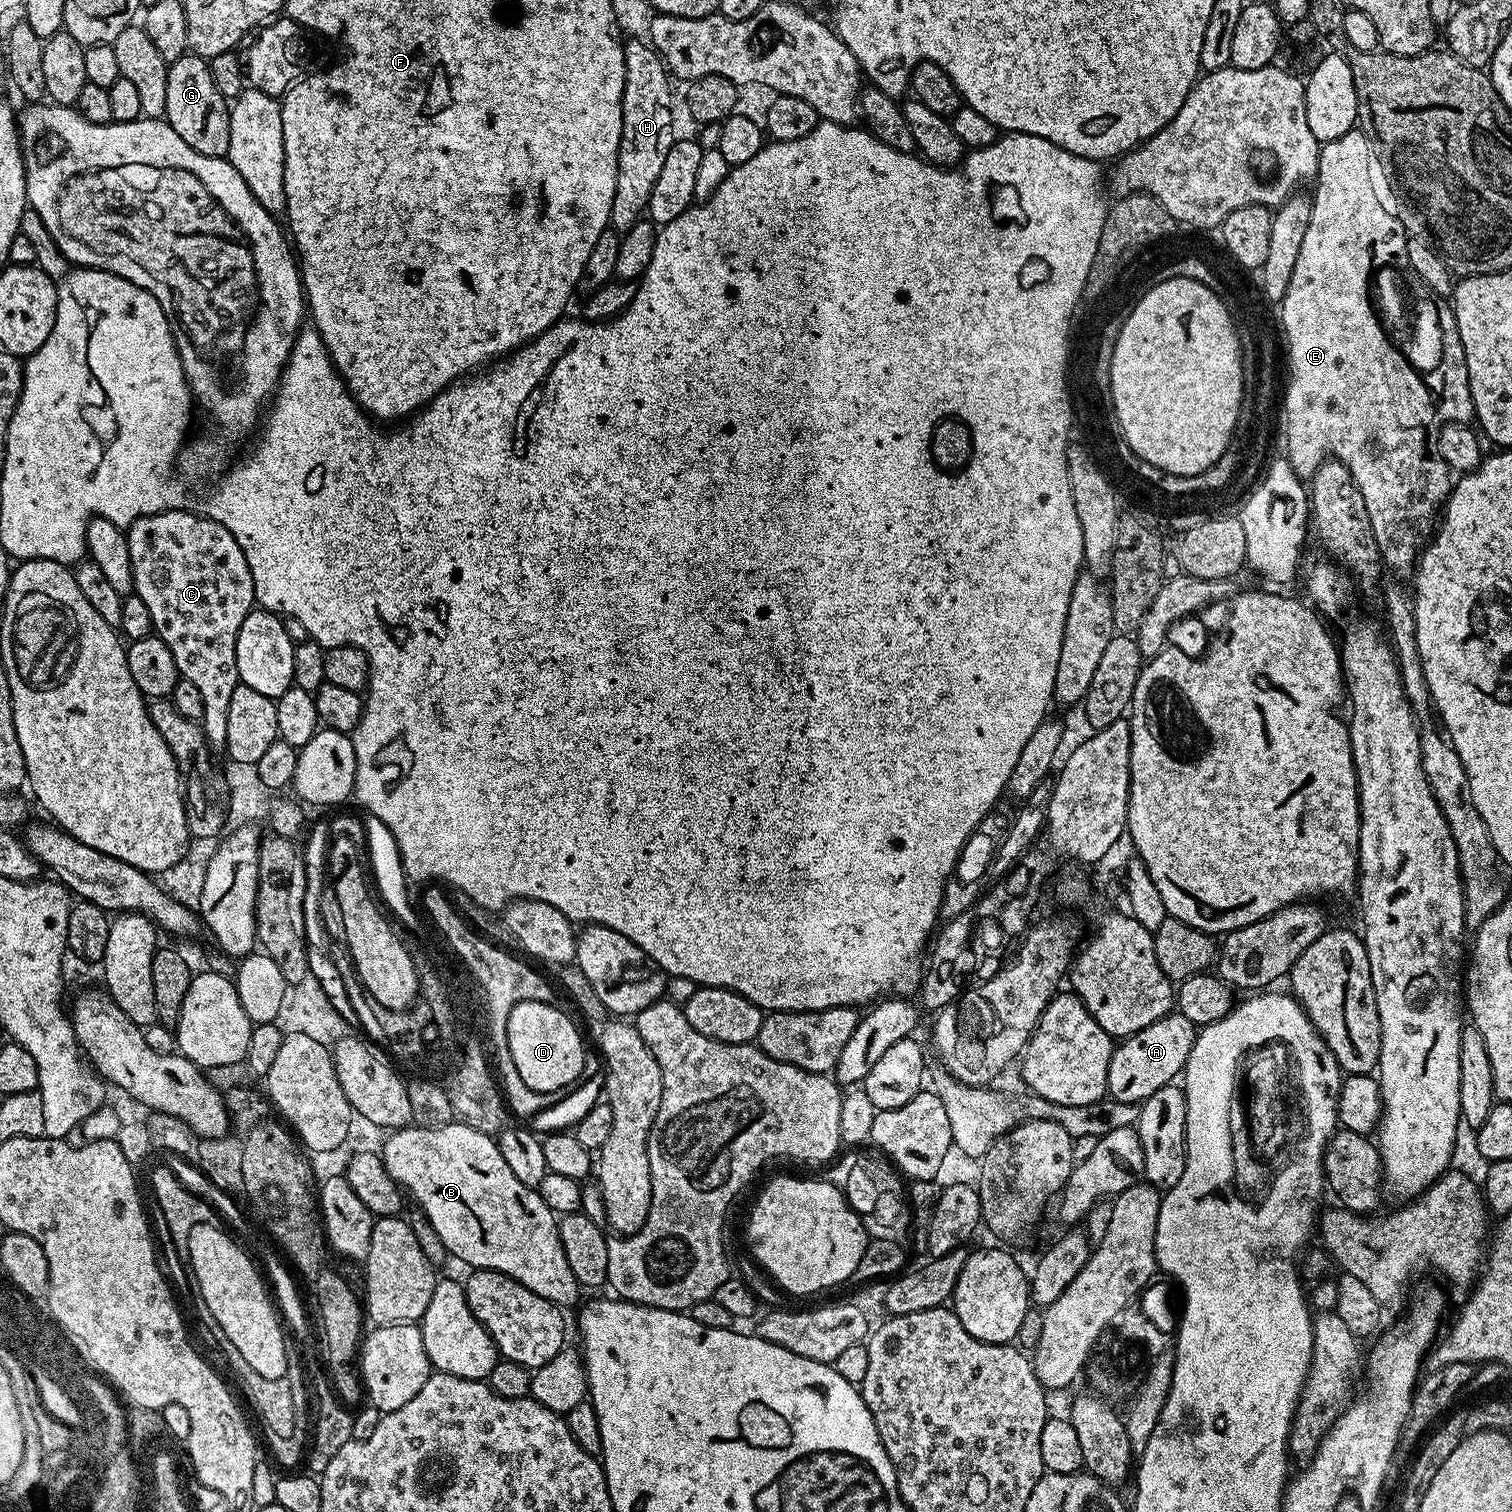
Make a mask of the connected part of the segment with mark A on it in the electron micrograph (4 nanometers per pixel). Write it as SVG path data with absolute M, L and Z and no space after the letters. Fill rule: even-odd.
M1173 1010L1158 1022L1146 1026L1146 1030L1138 1030L1134 1035L1121 1039L1115 1045L1110 1058L1108 1096L1111 1099L1116 1099L1120 1104L1136 1106L1146 1098L1150 1098L1150 1094L1154 1094L1158 1089L1165 1088L1167 1084L1173 1083L1183 1073L1186 1062L1190 1058L1190 1050L1194 1050L1197 1031L1197 1024L1190 1022L1190 1018L1186 1018L1179 1010Z

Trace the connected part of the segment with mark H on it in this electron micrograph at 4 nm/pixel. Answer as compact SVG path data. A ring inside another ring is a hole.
M628 38L623 41L624 45L624 65L626 74L624 75L624 93L622 94L622 138L620 139L620 149L618 150L618 170L616 171L616 185L614 186L614 202L610 210L610 224L615 231L623 234L630 230L647 213L650 202L650 190L654 190L654 182L658 182L658 174L662 171L662 166L666 163L666 154L670 154L670 146L674 143L672 136L672 84L669 73L666 71L664 61L661 60L655 48L647 39Z

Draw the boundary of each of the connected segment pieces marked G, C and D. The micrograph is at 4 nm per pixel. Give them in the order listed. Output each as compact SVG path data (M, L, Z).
M186 54L171 61L166 78L166 119L174 134L198 154L227 157L230 146L230 104L214 86L212 65L205 57Z
M184 511L159 512L153 516L138 518L128 525L126 531L128 533L128 545L130 546L132 586L134 594L138 598L142 598L142 602L146 602L146 610L150 610L153 633L160 636L162 642L166 642L166 646L170 646L170 654L174 654L174 662L178 666L181 677L194 682L194 686L198 686L198 690L202 694L202 725L205 738L209 748L217 750L217 748L223 749L226 745L226 721L228 721L230 715L230 698L234 695L236 685L240 683L236 643L238 642L238 630L242 630L242 622L248 617L248 613L253 611L256 604L254 578L250 574L250 566L246 566L246 554L242 550L242 546L238 546L238 542L234 542L234 534L230 534L230 530L226 530L218 522L208 519L207 515L200 514L200 516L195 516L192 512Z
M537 1000L518 1002L510 1010L508 1045L510 1054L514 1054L514 1066L518 1066L518 1074L530 1090L560 1094L585 1075L584 1040L575 1022L556 1007L555 1003L543 1004Z

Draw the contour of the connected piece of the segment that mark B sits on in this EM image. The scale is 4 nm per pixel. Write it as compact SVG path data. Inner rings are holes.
M459 1122L444 1123L436 1128L397 1128L389 1136L392 1137L382 1147L386 1170L397 1186L416 1199L413 1201L424 1211L424 1216L430 1218L430 1226L434 1226L438 1238L442 1238L449 1257L456 1259L457 1256L472 1270L506 1274L557 1306L572 1304L582 1295L580 1283L574 1278L574 1270L570 1270L570 1262L566 1262L562 1250L556 1213L542 1202L537 1189L518 1182L493 1137Z

